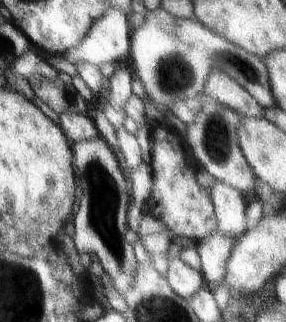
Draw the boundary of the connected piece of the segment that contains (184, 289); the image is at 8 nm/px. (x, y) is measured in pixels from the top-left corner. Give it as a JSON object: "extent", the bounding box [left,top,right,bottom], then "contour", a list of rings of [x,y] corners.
{"extent":[165,257,206,300],"contour":[[[179,257],[168,260],[168,270],[165,275],[173,292],[187,300],[197,292],[197,289],[206,285],[202,274]]]}

